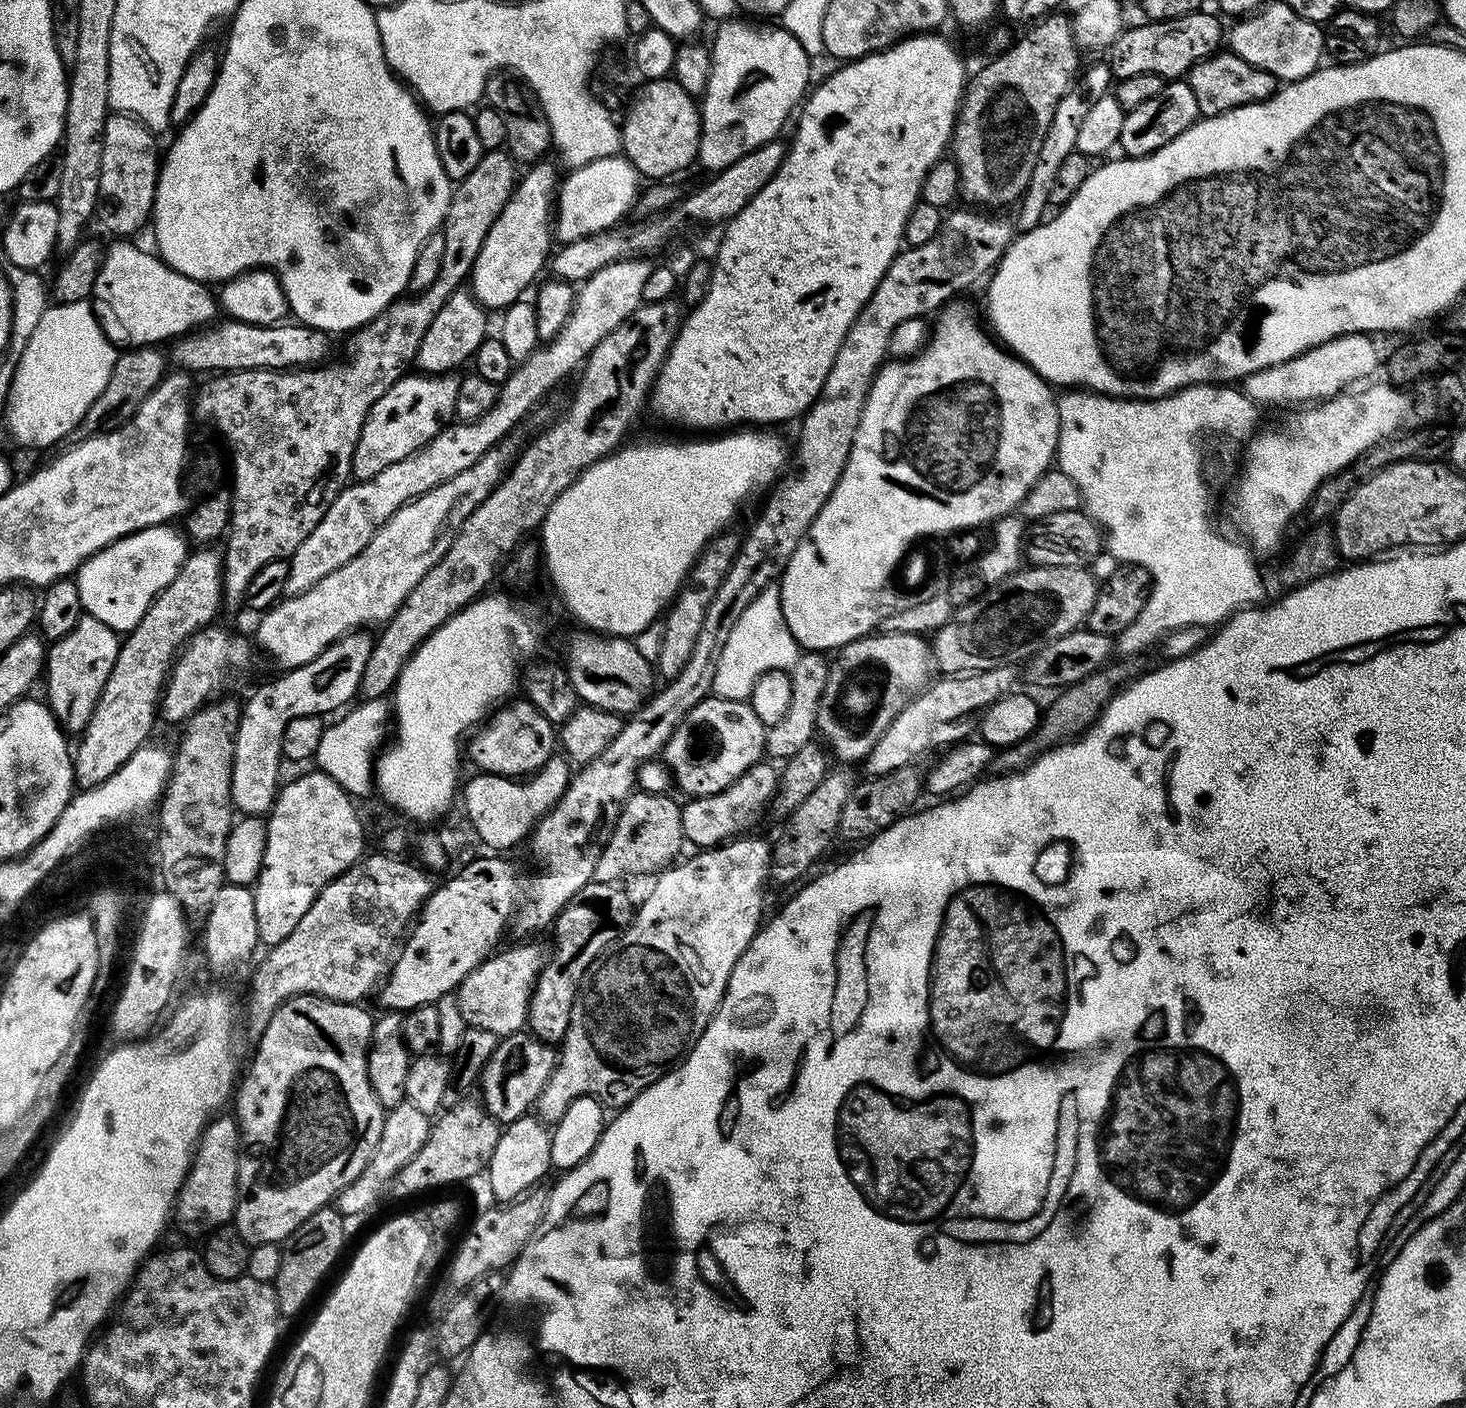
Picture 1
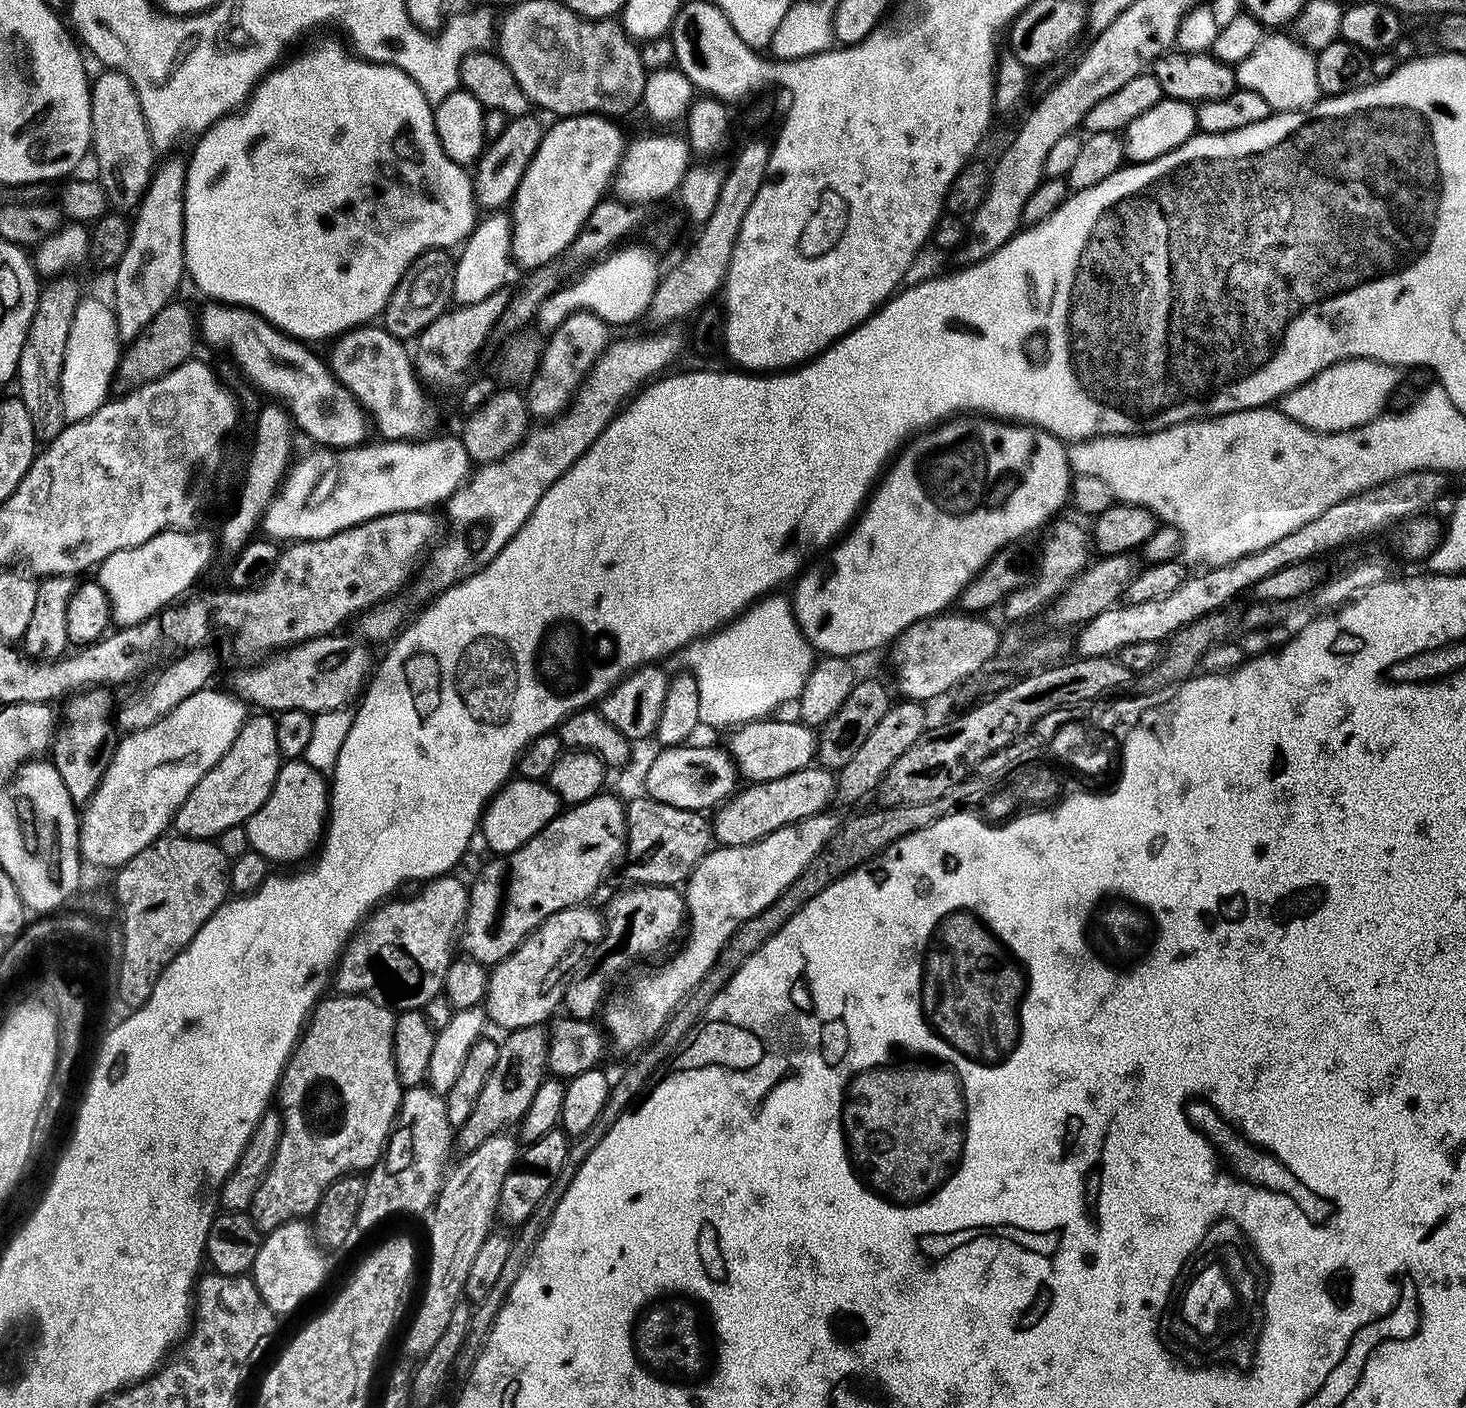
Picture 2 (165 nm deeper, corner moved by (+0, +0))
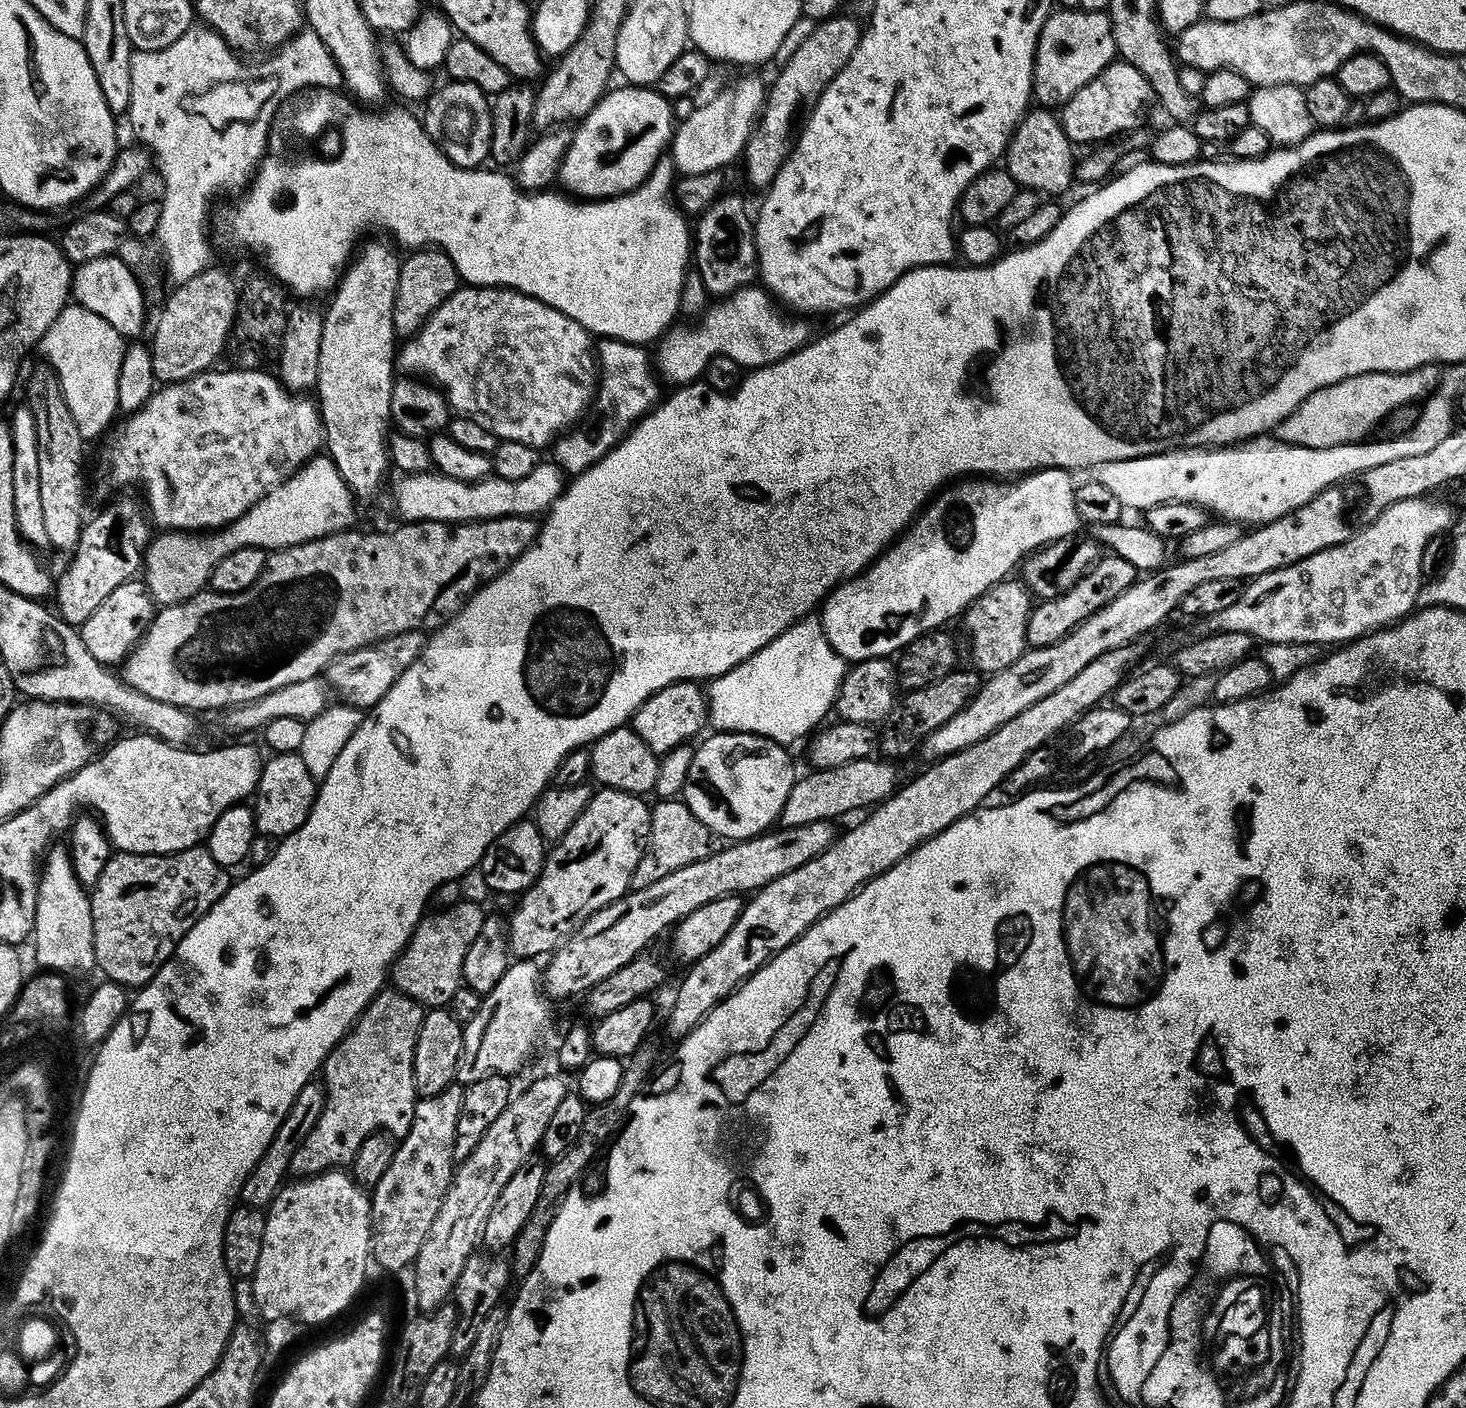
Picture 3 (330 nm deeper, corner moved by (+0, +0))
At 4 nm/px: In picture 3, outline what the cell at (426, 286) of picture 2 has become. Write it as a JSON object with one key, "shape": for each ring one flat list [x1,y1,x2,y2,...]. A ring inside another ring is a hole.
{"shape":[[420,246,409,252,412,253,400,262,398,290,394,298,394,330,400,338,415,336,434,310,438,310,438,306,442,306,442,302,446,302,446,298,450,298,462,284,459,270,443,248]]}

